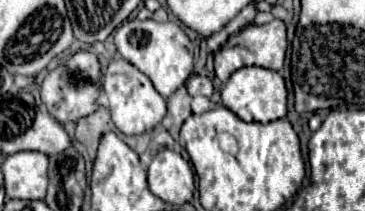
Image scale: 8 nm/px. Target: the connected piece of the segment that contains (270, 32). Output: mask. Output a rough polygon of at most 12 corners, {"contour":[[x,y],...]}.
{"contour":[[250,24],[214,54],[215,76],[254,64],[278,72],[286,26]]}

